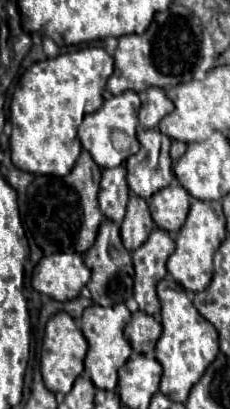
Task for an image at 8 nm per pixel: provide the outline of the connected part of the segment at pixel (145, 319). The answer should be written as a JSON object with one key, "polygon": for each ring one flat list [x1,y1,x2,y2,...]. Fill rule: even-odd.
{"polygon":[[142,310,134,312,132,320,126,326,126,340,138,354,154,352,154,344,160,338,160,334,162,334,162,324,154,316]]}

